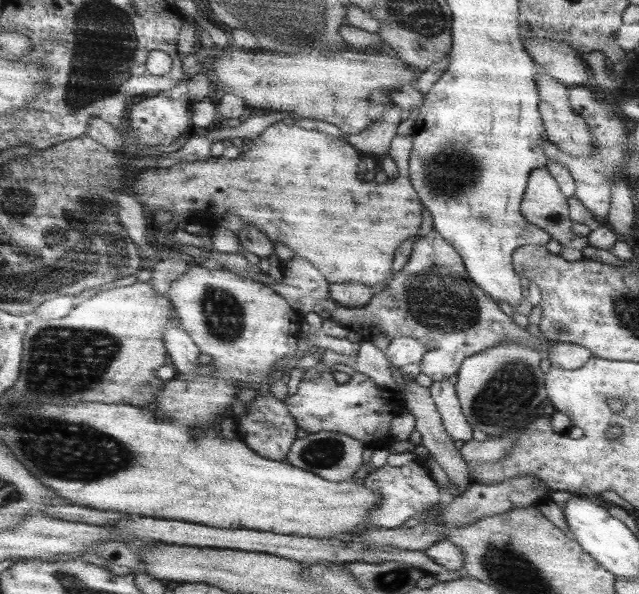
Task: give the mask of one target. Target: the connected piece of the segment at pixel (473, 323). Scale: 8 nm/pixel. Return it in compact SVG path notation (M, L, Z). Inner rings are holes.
M432 232L426 238L420 238L412 246L410 260L402 272L398 272L388 288L376 292L374 300L366 308L350 310L332 300L332 282L306 258L294 252L294 258L284 260L280 266L282 284L288 288L274 288L294 304L294 310L302 310L304 314L316 312L326 320L334 320L342 326L348 326L350 332L360 334L364 340L376 340L378 336L396 338L416 338L420 344L430 348L428 356L420 362L422 374L432 382L446 382L450 376L458 376L462 364L476 354L482 354L500 344L522 344L532 350L542 352L542 356L550 362L552 368L562 370L578 370L586 366L592 354L584 346L576 344L556 344L542 348L538 338L532 332L520 328L510 316L506 316L498 302L486 294L480 286L474 284L466 270L466 262L462 254L440 234Z

